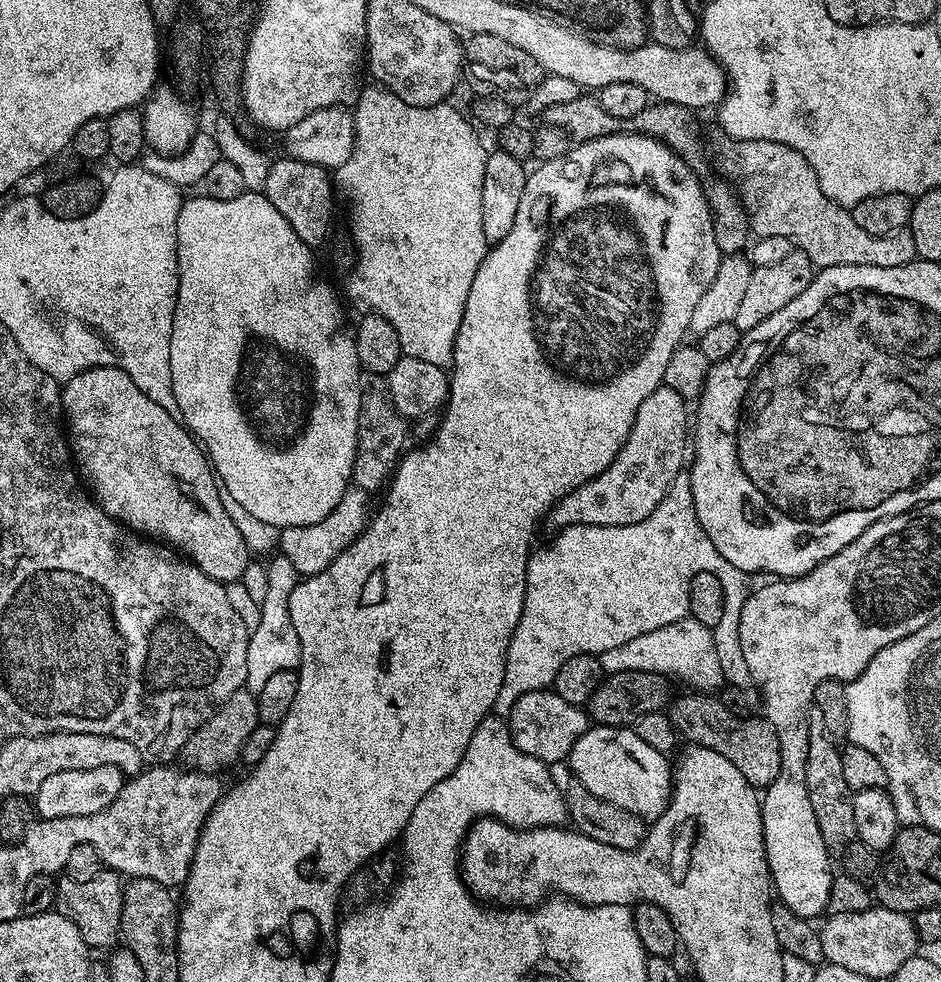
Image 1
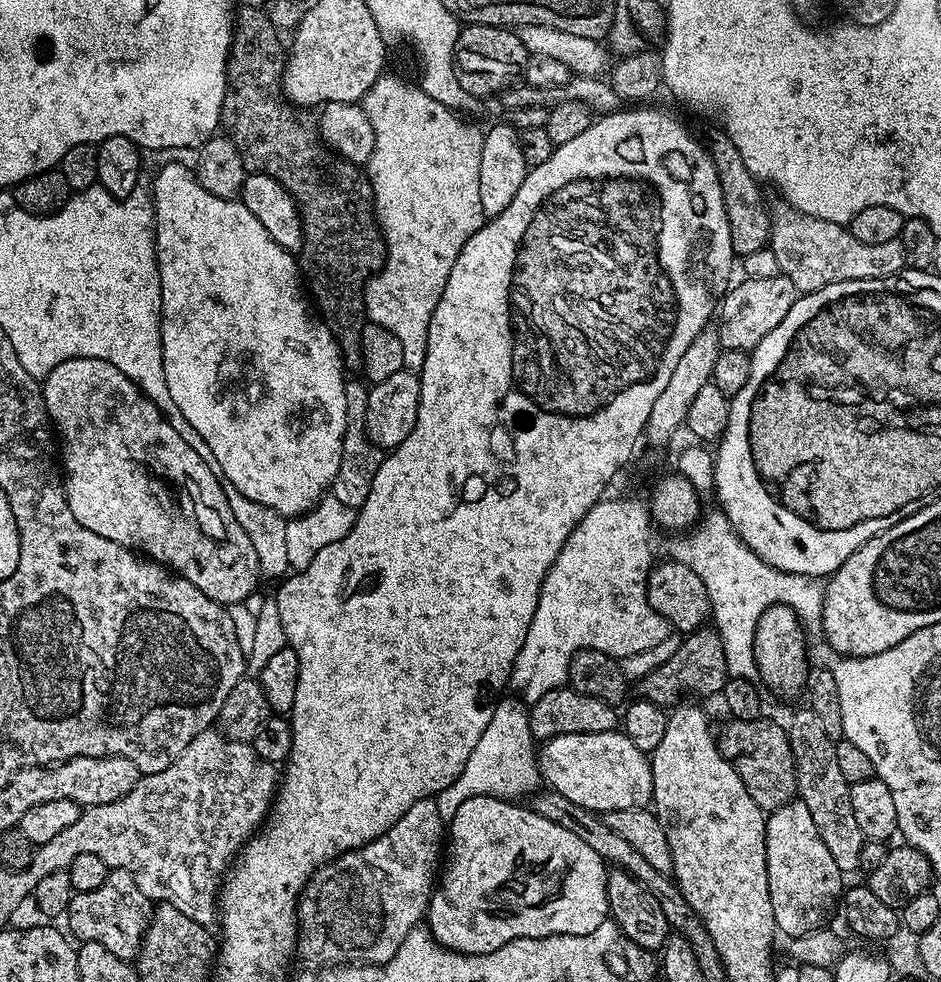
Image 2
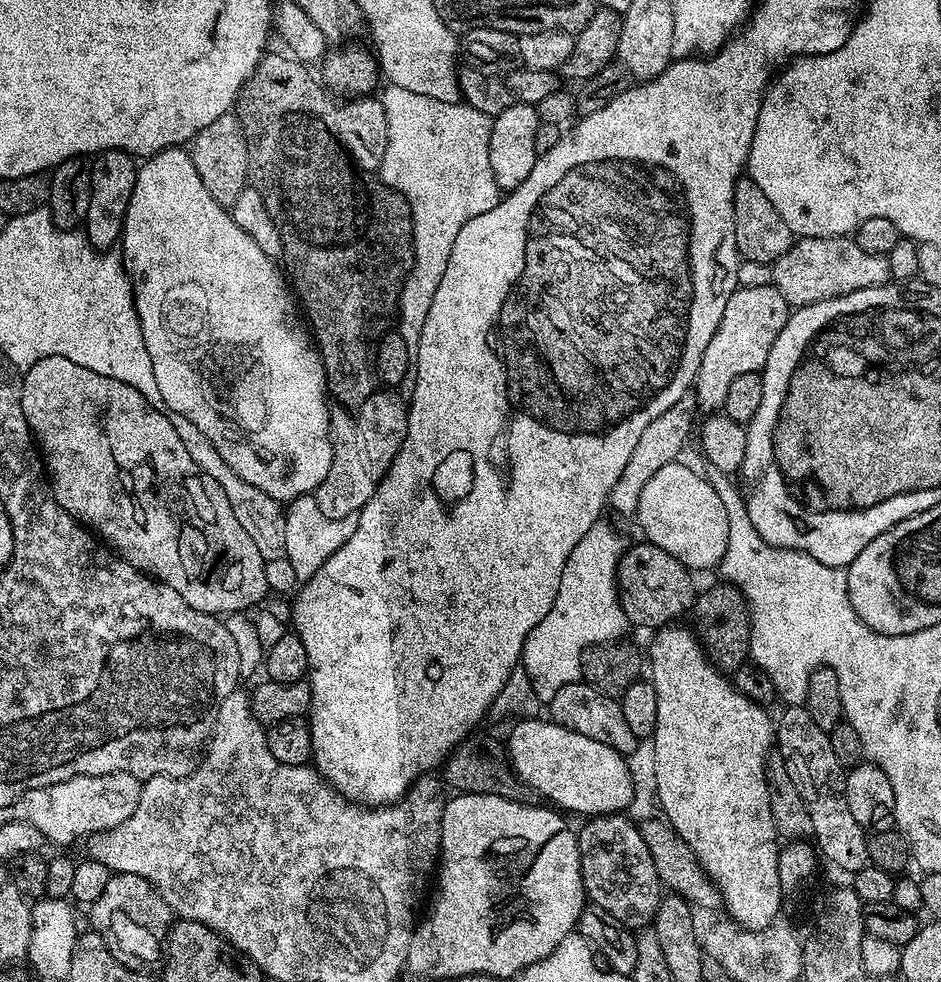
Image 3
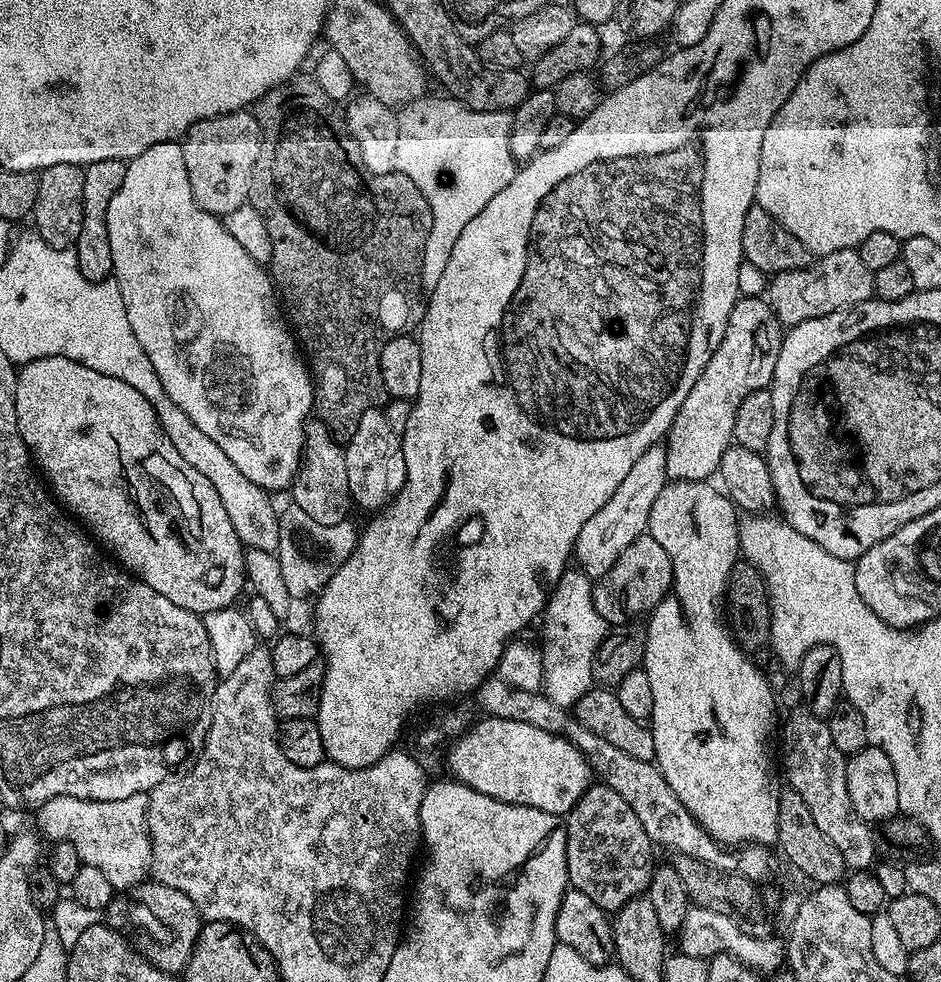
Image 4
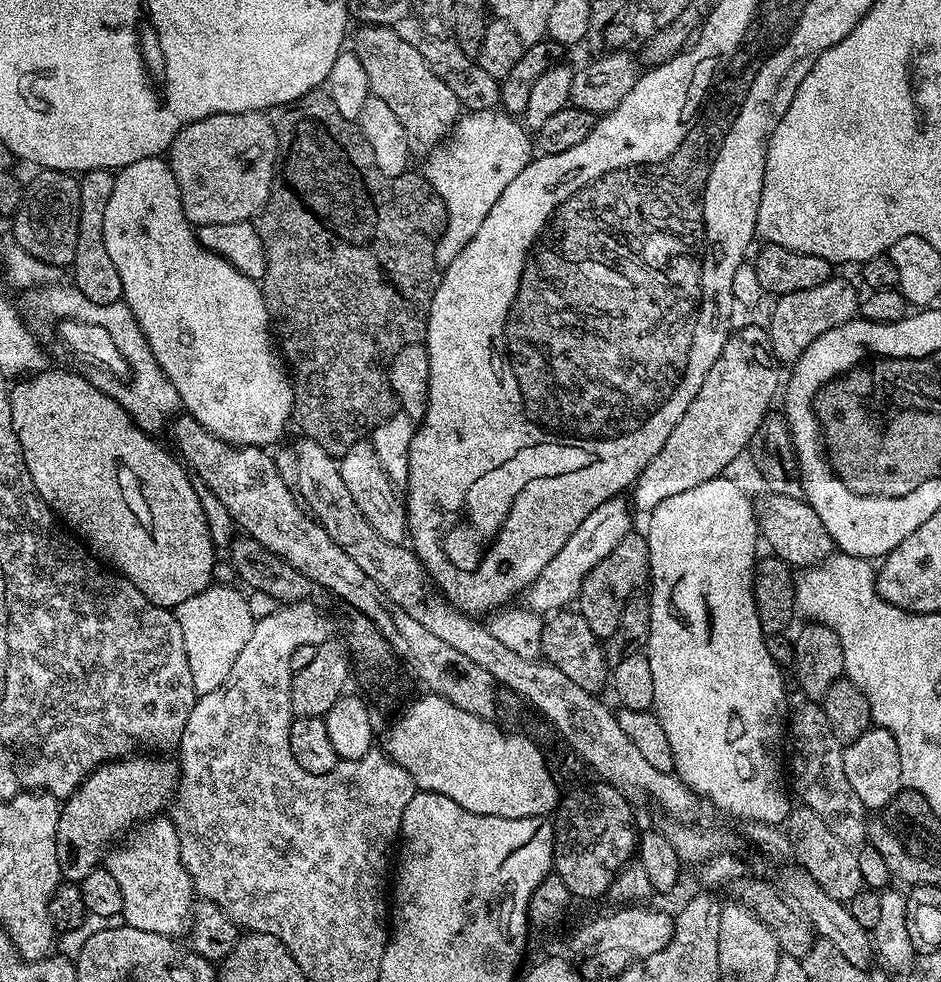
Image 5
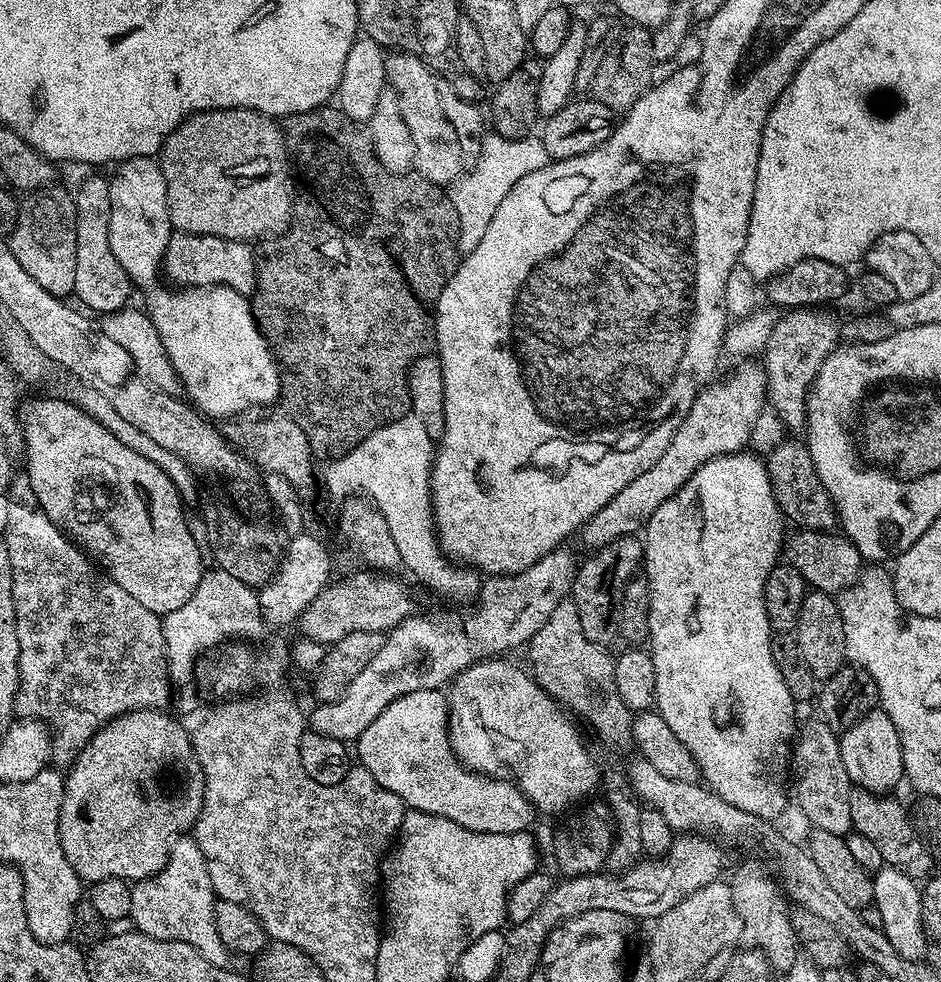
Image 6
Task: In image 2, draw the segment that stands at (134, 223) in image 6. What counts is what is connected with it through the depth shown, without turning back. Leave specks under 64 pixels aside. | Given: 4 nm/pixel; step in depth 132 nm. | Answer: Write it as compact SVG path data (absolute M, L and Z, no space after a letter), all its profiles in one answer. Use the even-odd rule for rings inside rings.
M184 164L166 165L150 183L150 195L152 211L156 213L156 265L162 290L162 362L166 387L170 389L170 398L176 407L175 415L181 416L196 431L195 439L203 445L206 452L208 447L207 455L214 461L219 475L227 483L233 484L246 498L250 498L250 502L270 506L270 510L285 518L303 516L309 509L315 508L331 489L332 479L338 474L338 466L342 462L342 442L346 434L346 369L340 343L323 319L314 314L309 297L302 291L302 273L297 257L278 246L278 242L274 242L274 238L266 234L266 226L262 226L262 222L258 222L258 218L254 218L254 214L250 214L250 210L246 210L239 199L227 200L210 194L210 190L206 190L198 182L195 171Z

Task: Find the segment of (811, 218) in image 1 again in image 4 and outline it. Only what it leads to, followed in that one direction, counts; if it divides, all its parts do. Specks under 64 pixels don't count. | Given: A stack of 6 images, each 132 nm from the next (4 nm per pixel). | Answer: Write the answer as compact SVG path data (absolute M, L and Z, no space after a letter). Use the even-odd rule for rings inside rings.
M847 248L846 250L838 250L834 254L826 254L813 259L806 268L775 273L771 277L766 299L768 305L774 310L780 325L791 326L806 322L810 318L822 318L826 314L834 314L840 308L849 308L855 304L861 304L863 300L871 300L875 291L874 273L868 269L866 262L862 262L857 249Z

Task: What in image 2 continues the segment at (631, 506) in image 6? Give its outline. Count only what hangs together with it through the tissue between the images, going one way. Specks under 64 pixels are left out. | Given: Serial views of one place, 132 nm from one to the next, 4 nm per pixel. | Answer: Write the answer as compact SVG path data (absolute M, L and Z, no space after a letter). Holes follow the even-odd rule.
M778 275L774 278L741 279L741 284L729 287L726 295L718 304L718 335L721 349L729 348L739 352L751 353L753 348L790 314L790 306L794 306L798 295L794 282L790 278Z

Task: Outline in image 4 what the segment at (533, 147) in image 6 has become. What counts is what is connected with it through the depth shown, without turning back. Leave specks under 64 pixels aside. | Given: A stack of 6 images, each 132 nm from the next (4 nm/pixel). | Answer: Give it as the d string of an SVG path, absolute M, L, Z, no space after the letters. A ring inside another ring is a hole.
M443 95L430 96L411 100L396 117L396 172L408 176L430 202L432 225L420 271L420 283L428 290L438 286L438 278L450 262L450 250L454 250L458 234L466 230L466 222L474 222L486 210L486 202L494 194L502 194L518 171L518 162L510 154L512 112L479 112Z

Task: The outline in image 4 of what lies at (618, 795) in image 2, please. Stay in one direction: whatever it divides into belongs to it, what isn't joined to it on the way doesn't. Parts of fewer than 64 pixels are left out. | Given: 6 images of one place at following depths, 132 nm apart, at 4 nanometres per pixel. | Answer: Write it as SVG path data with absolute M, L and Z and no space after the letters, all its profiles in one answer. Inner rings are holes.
M485 715L477 719L451 746L452 753L447 753L446 764L448 768L452 767L451 775L461 784L495 800L546 810L546 814L561 818L567 817L584 791L594 783L594 773L588 759L573 744L563 736L555 736L546 730L538 730L538 726L530 726L530 722L514 722Z

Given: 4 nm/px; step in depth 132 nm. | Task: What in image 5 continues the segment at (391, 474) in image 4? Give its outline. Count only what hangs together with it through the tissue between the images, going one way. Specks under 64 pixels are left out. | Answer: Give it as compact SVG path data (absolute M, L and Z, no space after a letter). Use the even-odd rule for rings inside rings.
M367 439L359 440L345 456L339 457L340 473L342 482L346 482L346 490L350 490L350 498L362 510L366 522L378 530L378 534L386 542L403 545L408 536L408 513L405 505L396 497L397 485L386 474L382 462L378 462L378 454L372 449Z

